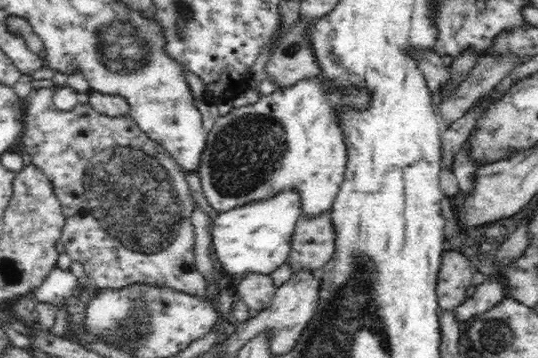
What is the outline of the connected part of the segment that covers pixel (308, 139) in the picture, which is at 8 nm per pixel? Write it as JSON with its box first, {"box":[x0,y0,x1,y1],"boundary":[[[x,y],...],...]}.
{"box":[199,78,367,219],"boundary":[[[317,78],[305,79],[293,86],[277,88],[263,95],[254,104],[233,107],[229,113],[219,115],[207,134],[207,142],[199,158],[199,177],[202,193],[211,206],[213,215],[243,206],[247,203],[267,199],[281,191],[295,190],[301,203],[301,217],[310,219],[329,211],[339,192],[345,175],[347,151],[339,117],[333,113],[335,106],[367,106],[367,91],[349,91],[346,95],[325,93],[325,87]]]}

